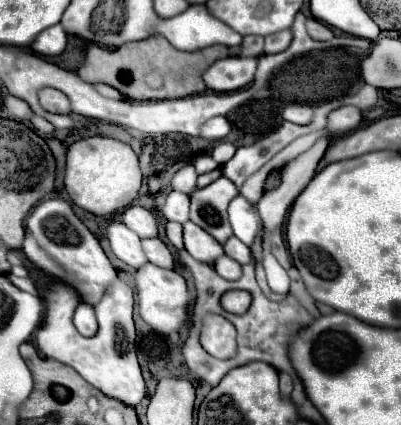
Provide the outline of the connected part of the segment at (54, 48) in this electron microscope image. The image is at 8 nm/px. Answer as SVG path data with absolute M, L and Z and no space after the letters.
M56 24L54 28L46 28L44 32L40 32L30 48L40 56L60 56L66 50L66 44L68 36L62 24Z

